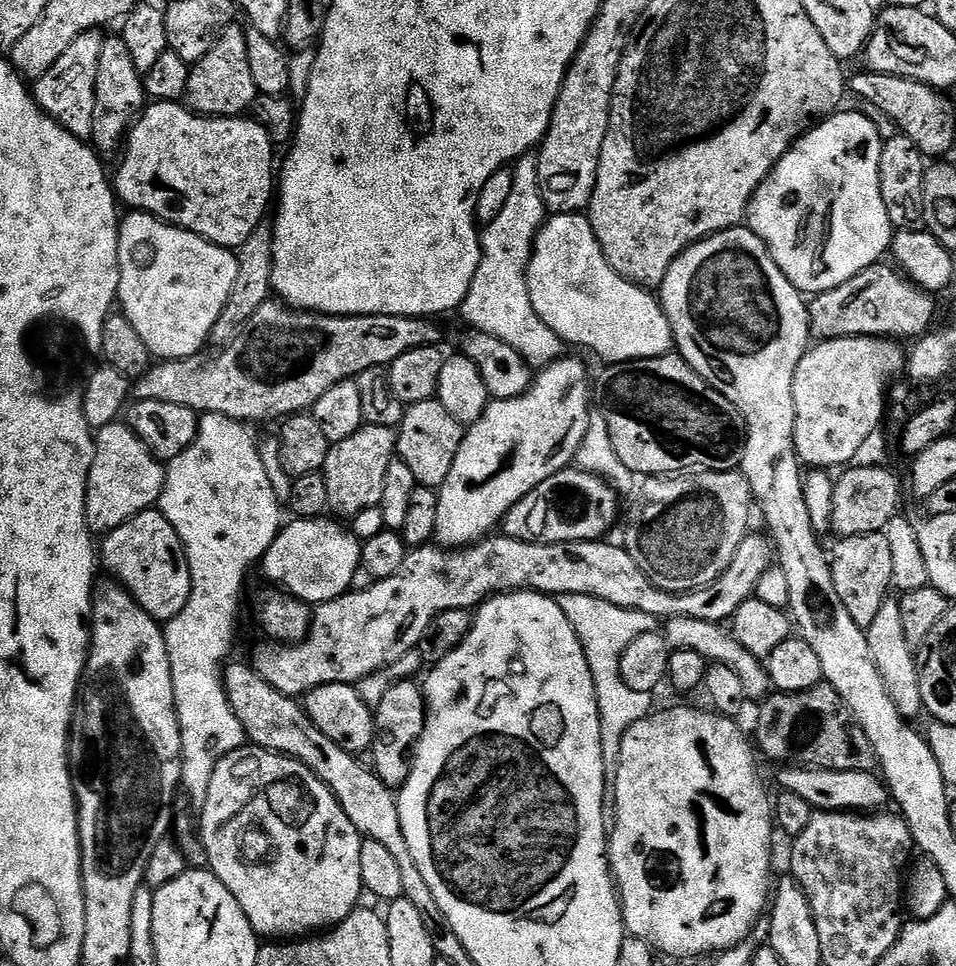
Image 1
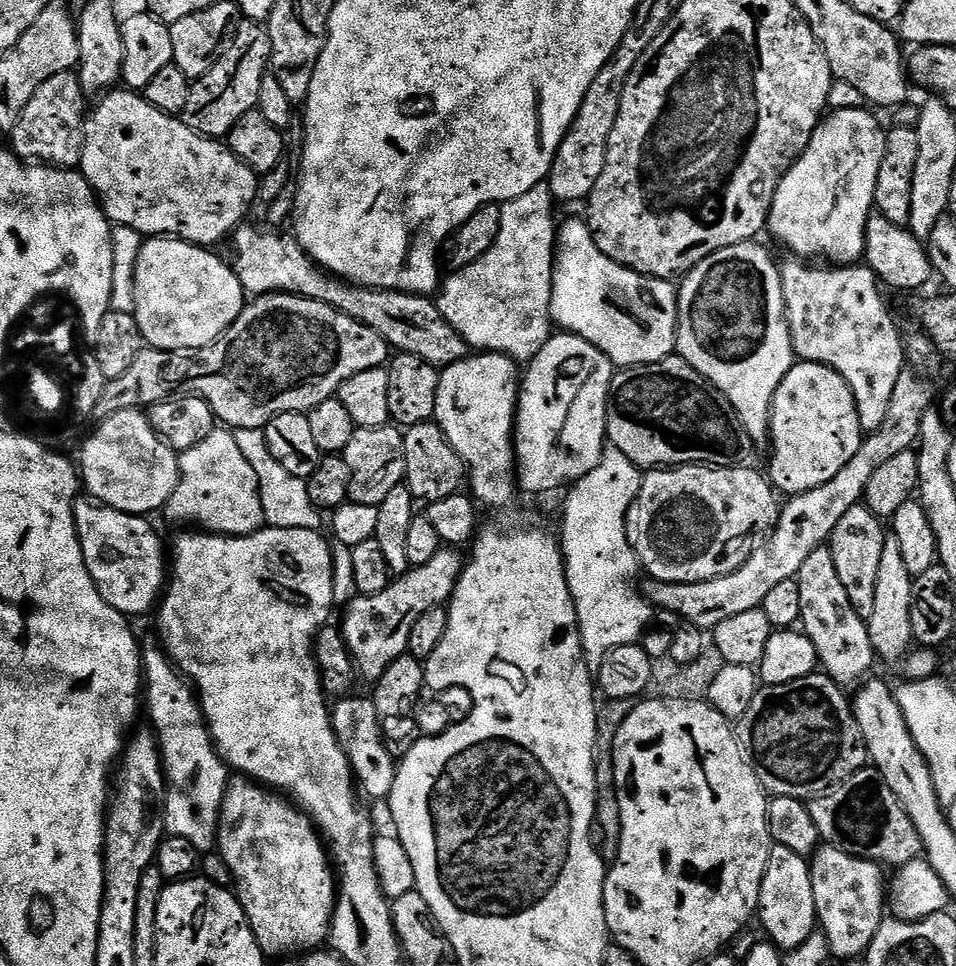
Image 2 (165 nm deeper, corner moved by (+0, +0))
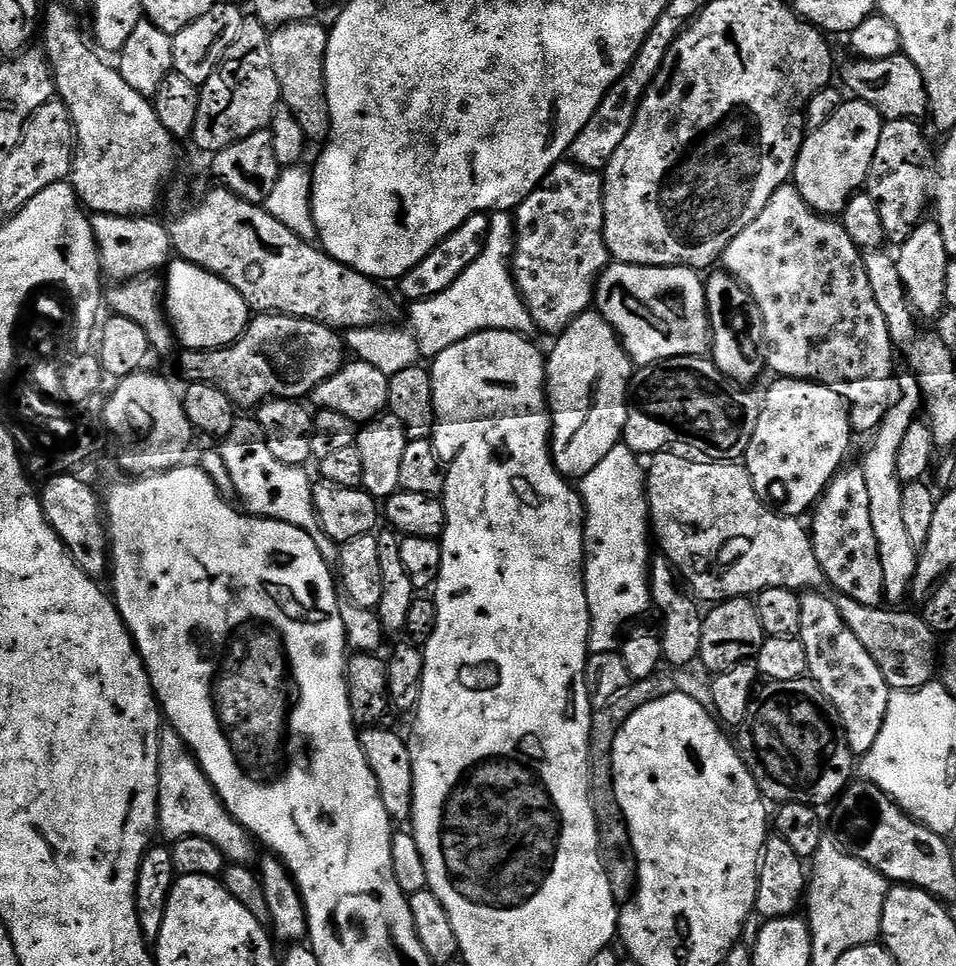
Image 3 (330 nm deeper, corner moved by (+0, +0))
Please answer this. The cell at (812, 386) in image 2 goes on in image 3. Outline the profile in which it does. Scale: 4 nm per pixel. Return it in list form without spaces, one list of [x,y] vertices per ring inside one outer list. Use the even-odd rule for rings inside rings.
[[[783,378],[773,379],[773,384],[769,386],[768,393],[765,394],[764,400],[762,396],[762,403],[759,405],[758,411],[760,417],[756,423],[756,429],[754,430],[754,438],[750,442],[748,447],[748,454],[746,457],[746,467],[750,478],[754,482],[754,490],[761,494],[767,494],[771,490],[772,484],[777,484],[778,487],[784,488],[784,492],[788,497],[784,500],[784,508],[782,507],[783,515],[789,518],[803,517],[803,512],[807,513],[809,509],[815,505],[816,501],[824,495],[824,490],[827,488],[828,483],[832,481],[832,477],[837,472],[841,471],[842,465],[840,464],[844,460],[844,455],[848,452],[848,447],[852,444],[854,439],[854,433],[852,431],[852,418],[850,415],[849,405],[844,403],[844,399],[838,394],[834,394],[834,390],[830,390],[824,384],[813,384],[810,380],[786,380]]]

